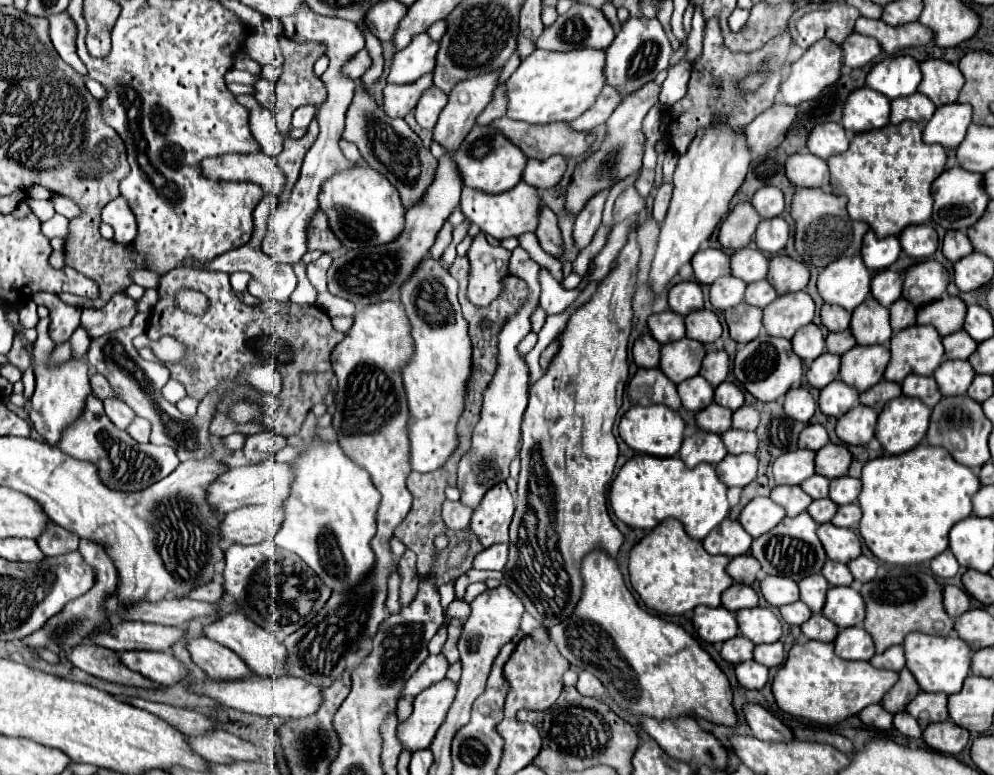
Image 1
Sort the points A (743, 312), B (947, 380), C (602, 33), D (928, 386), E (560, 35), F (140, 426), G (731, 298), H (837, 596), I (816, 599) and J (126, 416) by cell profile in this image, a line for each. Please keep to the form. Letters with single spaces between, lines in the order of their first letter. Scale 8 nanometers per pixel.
A
B
C E
D
F
G
H
I
J

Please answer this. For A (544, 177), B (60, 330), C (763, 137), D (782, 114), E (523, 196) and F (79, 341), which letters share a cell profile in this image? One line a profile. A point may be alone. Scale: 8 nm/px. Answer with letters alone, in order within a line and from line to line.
A
B
C D
E
F

